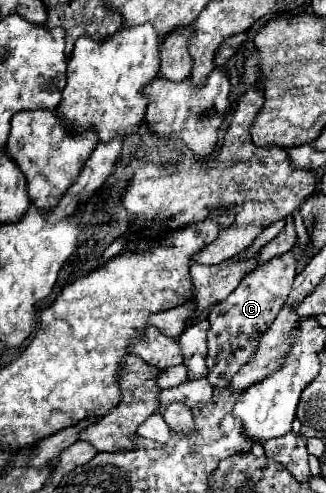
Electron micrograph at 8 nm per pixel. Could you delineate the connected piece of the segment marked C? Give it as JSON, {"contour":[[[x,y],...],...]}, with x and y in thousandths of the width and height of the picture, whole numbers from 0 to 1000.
{"contour":[[[896,511],[865,519],[840,519],[810,535],[785,540],[730,584],[681,613],[656,617],[644,629],[644,669],[638,669],[638,775],[656,787],[681,787],[706,779],[706,767],[736,751],[742,734],[767,734],[767,718],[779,718],[779,702],[791,702],[791,686],[816,677],[840,641],[877,617],[877,604],[896,588],[896,572],[908,564],[914,531]]]}

